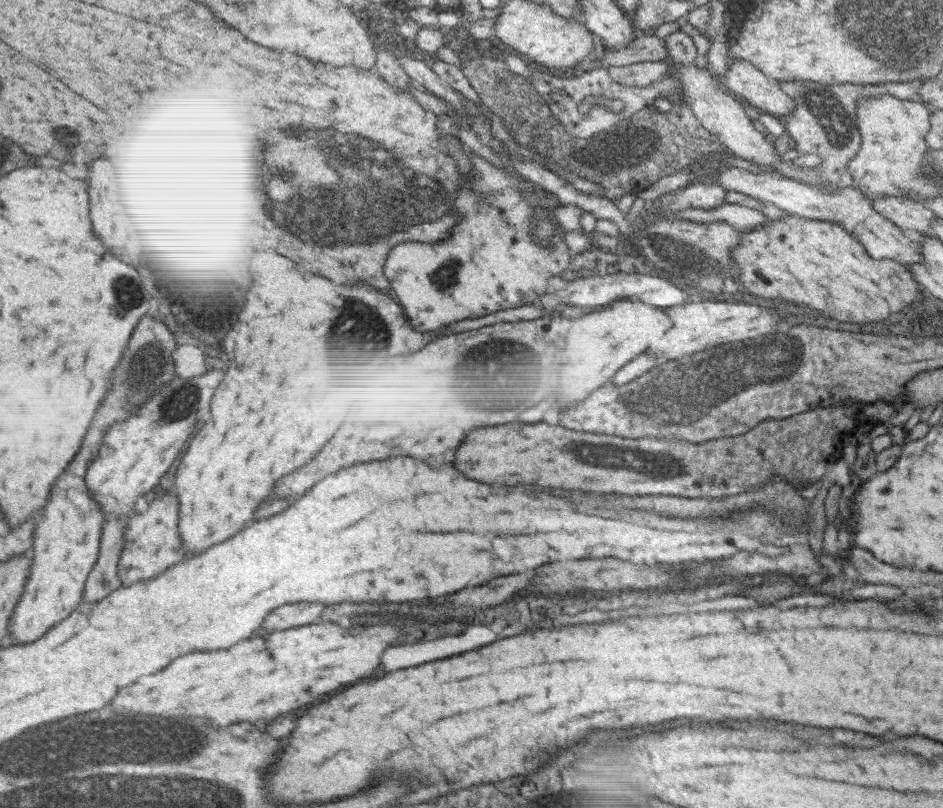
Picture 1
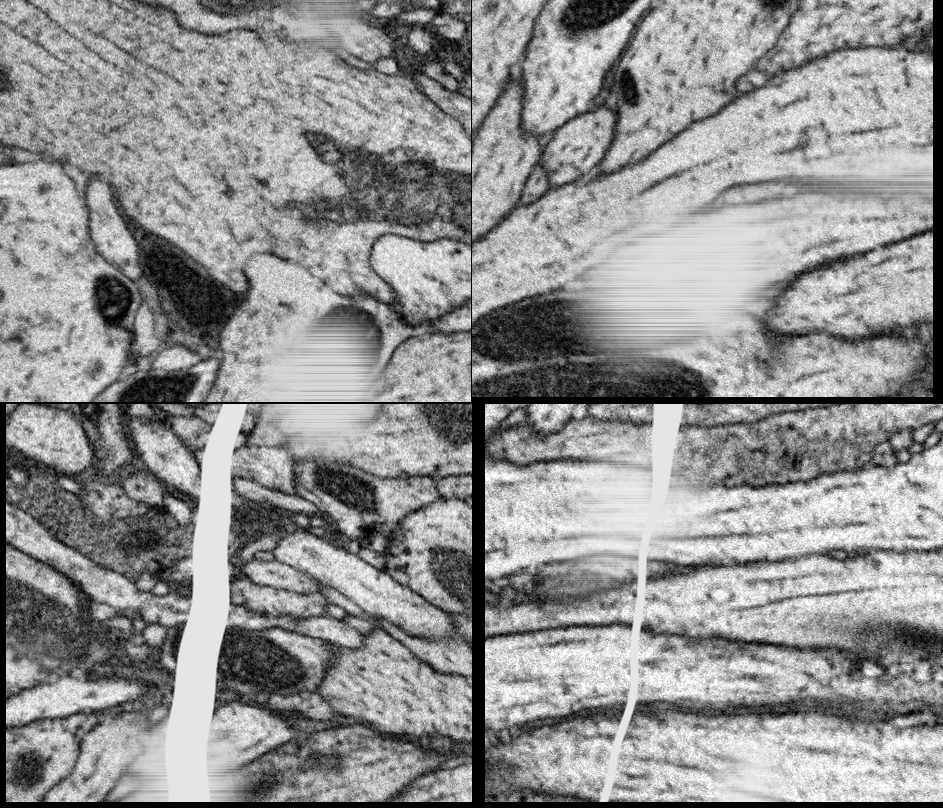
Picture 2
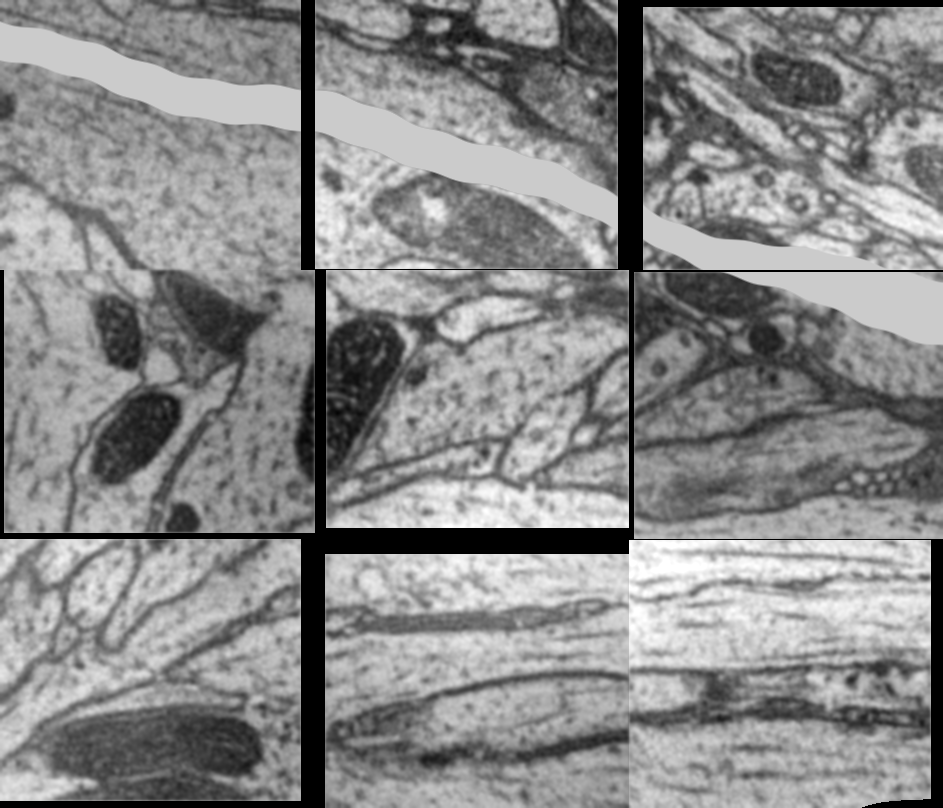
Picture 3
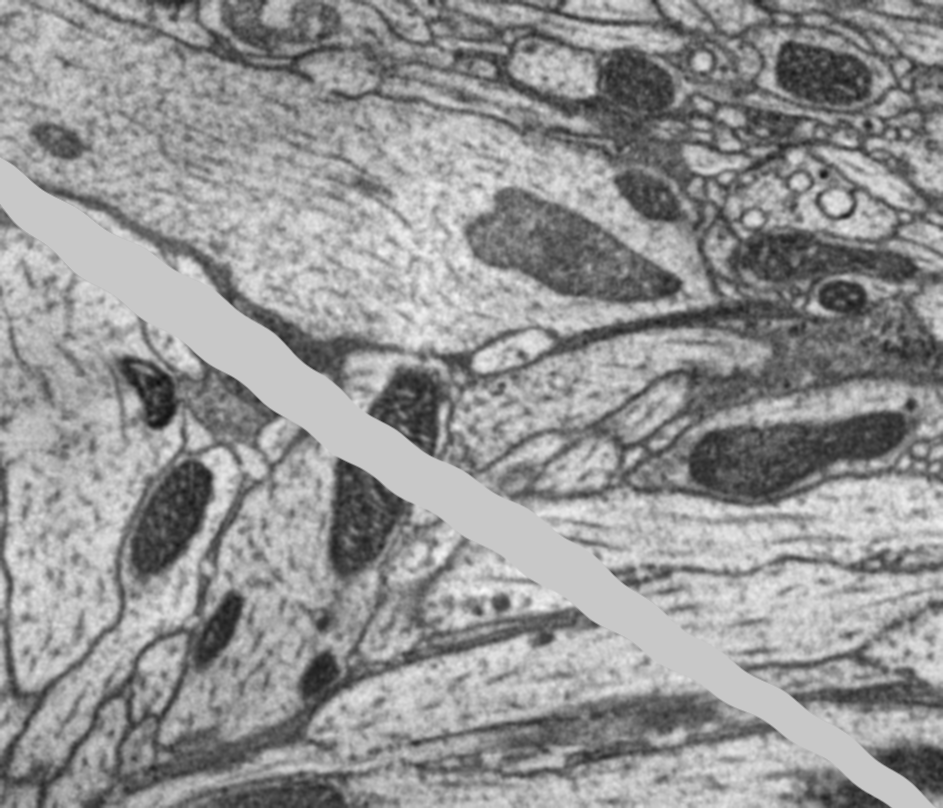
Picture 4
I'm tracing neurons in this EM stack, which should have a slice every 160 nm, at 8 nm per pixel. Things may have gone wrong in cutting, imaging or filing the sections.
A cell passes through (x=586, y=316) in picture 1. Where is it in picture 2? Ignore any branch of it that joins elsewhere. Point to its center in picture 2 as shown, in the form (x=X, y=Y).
(x=103, y=755)

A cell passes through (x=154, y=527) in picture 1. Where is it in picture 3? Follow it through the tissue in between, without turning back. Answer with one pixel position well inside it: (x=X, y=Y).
(x=94, y=593)

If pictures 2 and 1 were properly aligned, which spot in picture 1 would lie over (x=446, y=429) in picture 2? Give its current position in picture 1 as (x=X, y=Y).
(x=904, y=30)

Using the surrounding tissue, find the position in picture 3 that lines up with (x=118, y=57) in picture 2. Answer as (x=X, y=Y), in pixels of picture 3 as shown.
(x=120, y=44)

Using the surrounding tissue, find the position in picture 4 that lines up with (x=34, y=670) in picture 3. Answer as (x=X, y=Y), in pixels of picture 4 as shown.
(x=109, y=748)

